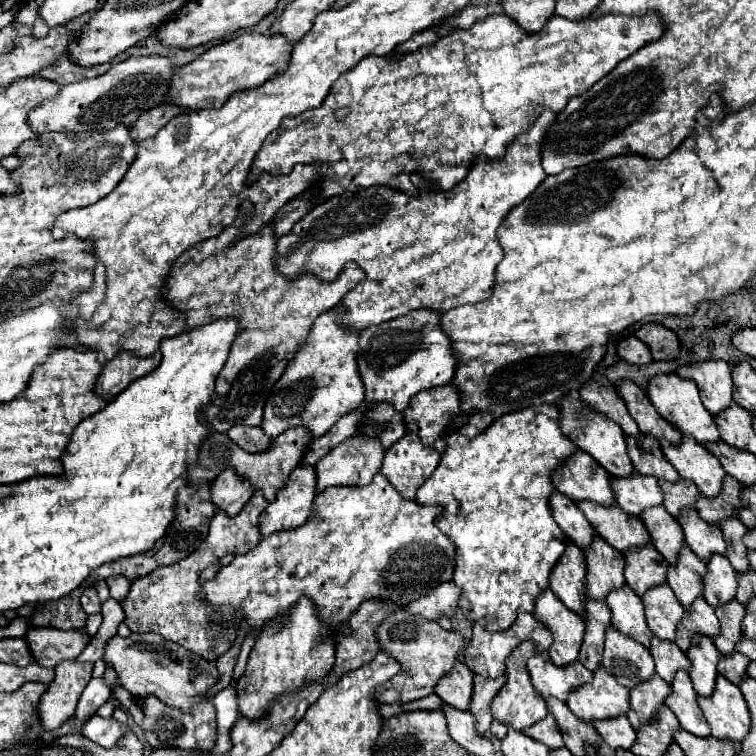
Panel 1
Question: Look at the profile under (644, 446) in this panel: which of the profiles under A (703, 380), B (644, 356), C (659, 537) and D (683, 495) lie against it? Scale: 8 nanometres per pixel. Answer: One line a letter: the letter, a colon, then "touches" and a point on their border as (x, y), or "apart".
A: apart
B: apart
C: apart
D: touches (668, 480)

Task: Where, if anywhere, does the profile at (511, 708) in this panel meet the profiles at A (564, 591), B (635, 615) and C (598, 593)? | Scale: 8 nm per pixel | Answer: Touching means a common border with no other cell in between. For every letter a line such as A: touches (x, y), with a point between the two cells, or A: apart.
A: apart
B: apart
C: apart

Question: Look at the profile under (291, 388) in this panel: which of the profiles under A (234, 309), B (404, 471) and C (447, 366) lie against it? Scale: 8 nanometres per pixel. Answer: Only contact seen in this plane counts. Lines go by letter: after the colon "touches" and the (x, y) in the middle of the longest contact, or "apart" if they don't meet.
A: touches (293, 358)
B: apart
C: touches (358, 367)

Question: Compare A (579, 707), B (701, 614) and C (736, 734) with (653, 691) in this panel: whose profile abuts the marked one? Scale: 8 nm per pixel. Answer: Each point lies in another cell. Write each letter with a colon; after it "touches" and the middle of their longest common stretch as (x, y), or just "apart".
A: touches (630, 702)
B: apart
C: apart

